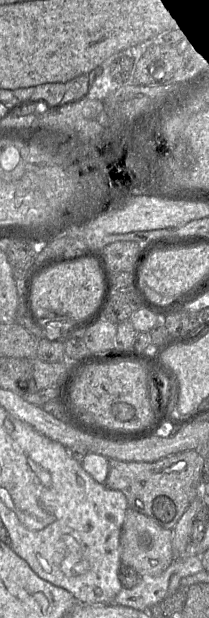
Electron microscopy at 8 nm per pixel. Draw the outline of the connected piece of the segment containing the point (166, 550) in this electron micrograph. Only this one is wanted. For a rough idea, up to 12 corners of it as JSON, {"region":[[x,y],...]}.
{"region":[[128,508],[122,564],[158,576],[173,561],[173,531]]}

